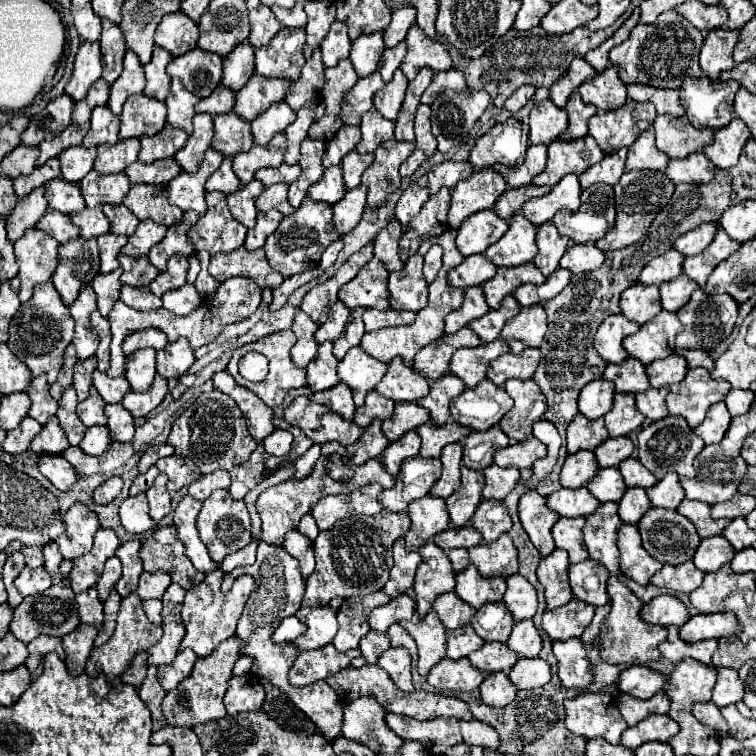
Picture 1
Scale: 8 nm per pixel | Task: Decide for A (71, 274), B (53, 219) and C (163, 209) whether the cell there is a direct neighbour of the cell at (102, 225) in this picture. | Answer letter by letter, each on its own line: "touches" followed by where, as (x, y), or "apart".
A: touches (86, 239)
B: touches (75, 224)
C: apart

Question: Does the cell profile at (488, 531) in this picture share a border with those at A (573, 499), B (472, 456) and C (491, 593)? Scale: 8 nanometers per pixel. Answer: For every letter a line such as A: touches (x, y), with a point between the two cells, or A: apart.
A: apart
B: apart
C: apart

